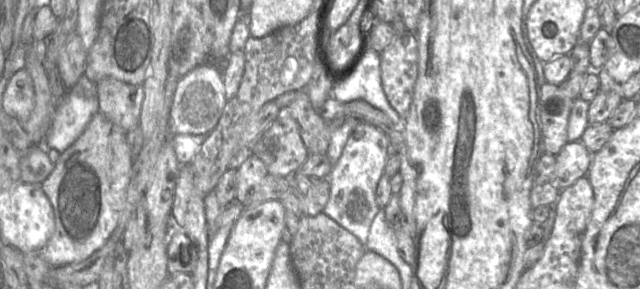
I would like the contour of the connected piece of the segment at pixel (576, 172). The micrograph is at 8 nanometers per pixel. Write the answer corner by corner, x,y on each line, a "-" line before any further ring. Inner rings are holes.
581,141
568,142
556,155
557,188
562,191
586,177
591,162
592,154

